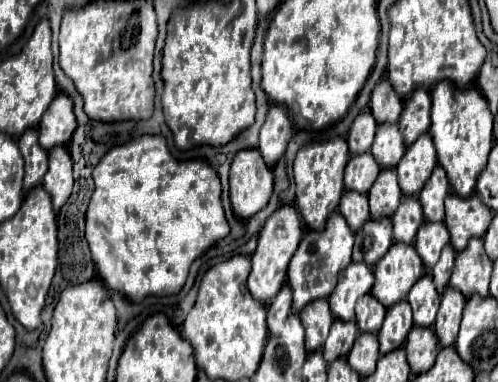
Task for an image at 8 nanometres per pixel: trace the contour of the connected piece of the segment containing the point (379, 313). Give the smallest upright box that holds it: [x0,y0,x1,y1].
[355,294,385,334]

